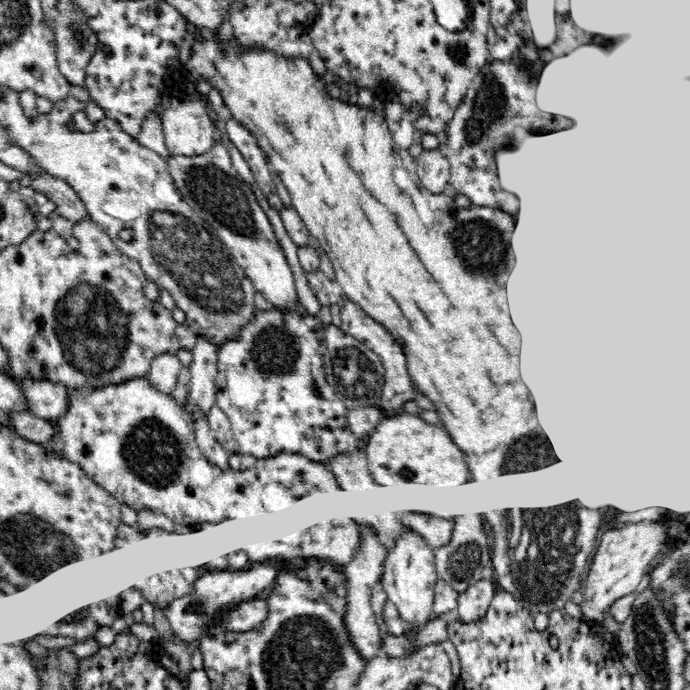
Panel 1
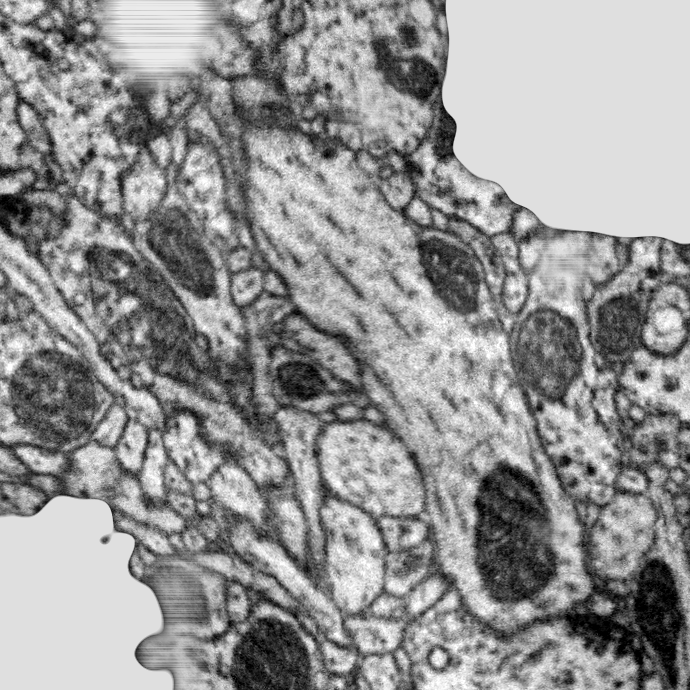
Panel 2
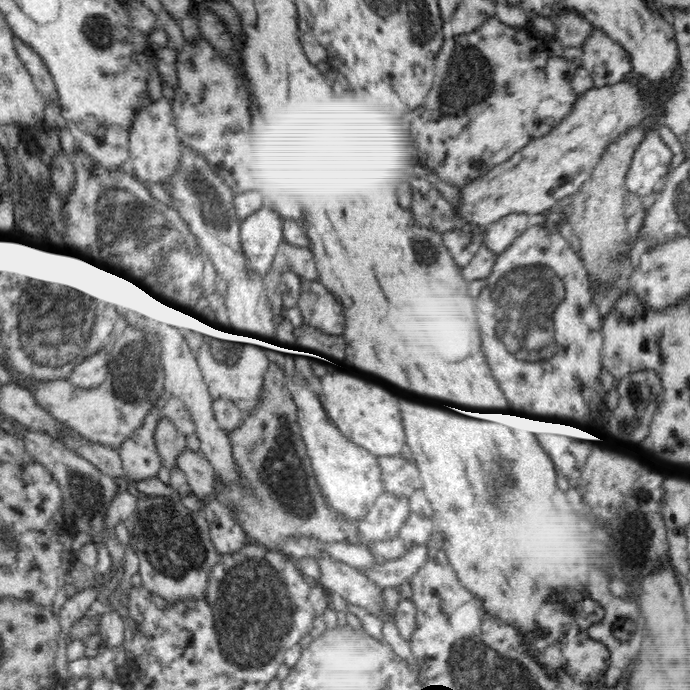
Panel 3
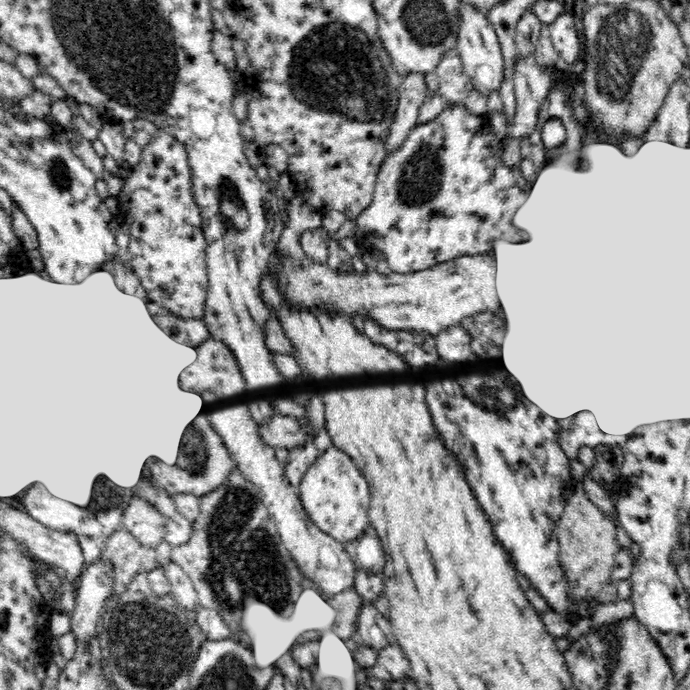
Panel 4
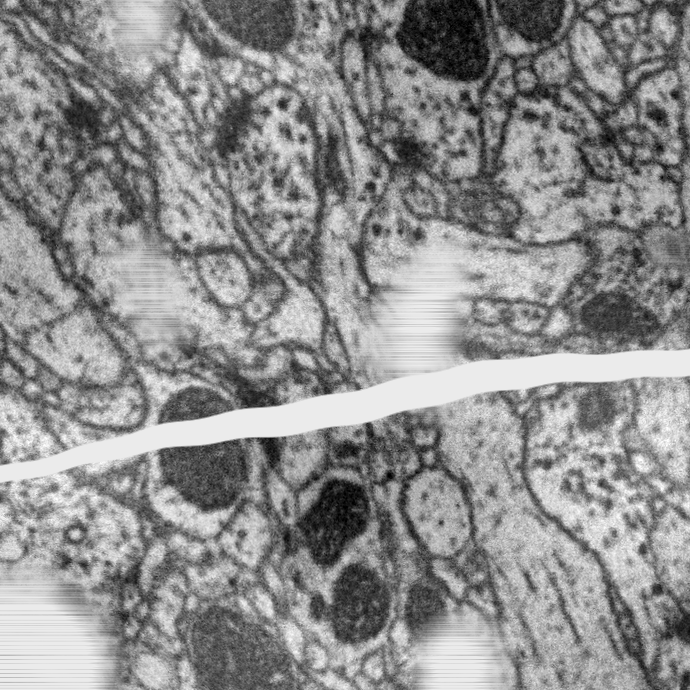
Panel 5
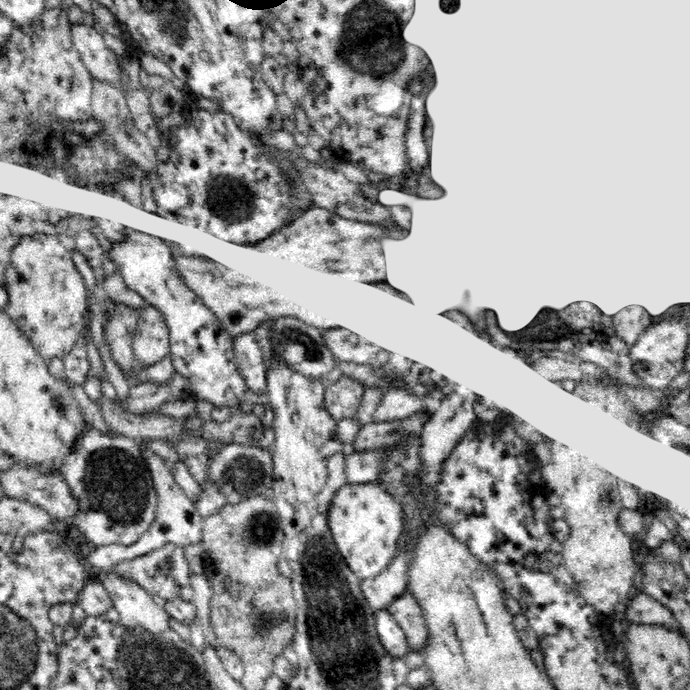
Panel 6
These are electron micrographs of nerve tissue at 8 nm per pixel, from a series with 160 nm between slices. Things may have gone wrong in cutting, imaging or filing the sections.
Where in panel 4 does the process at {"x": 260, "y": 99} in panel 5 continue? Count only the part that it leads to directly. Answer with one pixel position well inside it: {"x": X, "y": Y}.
{"x": 168, "y": 246}

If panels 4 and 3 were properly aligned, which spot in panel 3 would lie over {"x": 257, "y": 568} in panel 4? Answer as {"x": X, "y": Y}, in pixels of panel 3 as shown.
{"x": 286, "y": 477}

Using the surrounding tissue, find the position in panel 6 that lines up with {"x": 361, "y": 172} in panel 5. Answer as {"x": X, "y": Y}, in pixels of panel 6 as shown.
{"x": 290, "y": 183}

